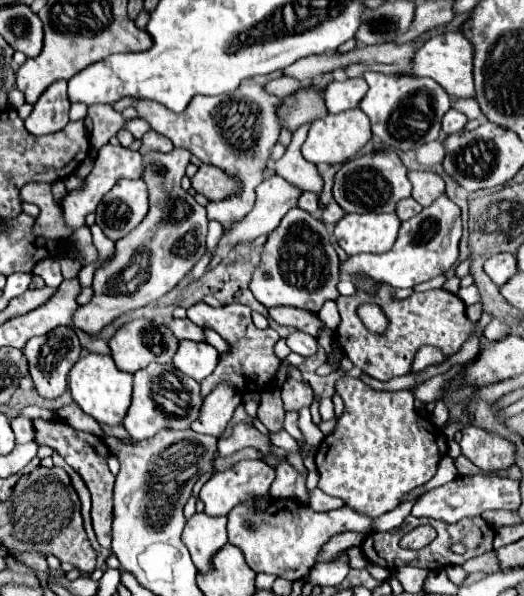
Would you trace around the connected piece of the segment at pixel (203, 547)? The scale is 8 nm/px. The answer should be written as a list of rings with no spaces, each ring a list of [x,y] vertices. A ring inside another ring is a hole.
[[[193,514],[183,530],[183,542],[191,552],[193,564],[201,572],[211,570],[211,556],[227,542],[227,518]]]

